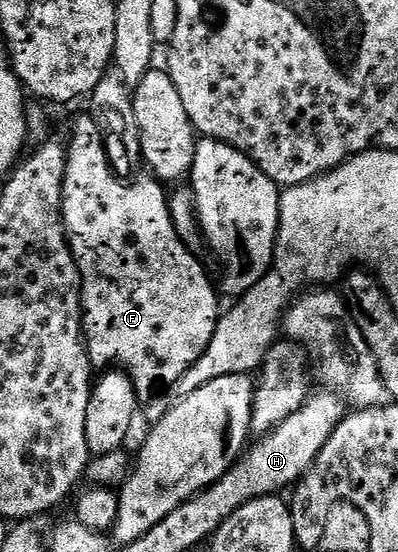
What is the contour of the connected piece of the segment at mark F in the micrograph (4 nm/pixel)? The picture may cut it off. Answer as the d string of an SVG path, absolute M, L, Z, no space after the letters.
M88 114L81 115L73 123L73 132L67 138L67 169L63 177L63 197L61 198L61 216L65 222L65 233L69 237L69 247L73 251L73 257L77 267L81 271L81 307L82 307L82 336L85 340L85 348L89 355L89 362L100 369L119 368L124 371L136 389L136 395L140 402L148 403L171 389L182 379L182 375L201 358L211 337L214 336L218 321L221 316L217 293L209 281L208 275L203 271L197 257L189 251L188 247L178 237L173 222L170 219L168 198L164 186L154 177L148 174L140 174L132 180L122 180L109 168L105 143L101 140L101 130L97 128L97 122Z

